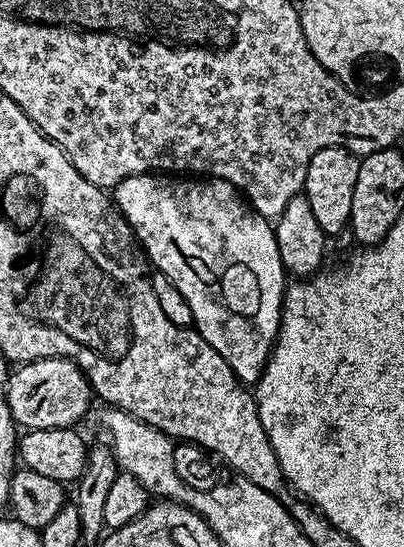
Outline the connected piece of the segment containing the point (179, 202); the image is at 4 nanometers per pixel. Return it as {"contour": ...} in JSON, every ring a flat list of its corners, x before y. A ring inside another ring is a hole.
{"contour":[[133,173,130,177,124,177,121,184,116,185,113,190,113,200,120,213,126,217,131,225,131,230,135,232,139,239,139,244,143,247,146,260,160,273,164,273,167,278,185,295,185,303,189,303,189,311,193,311,193,325,197,332,203,336,205,343,229,363,233,375,242,381,244,385,251,387,259,380,263,374,263,369,267,365,267,360,271,358,271,349,275,346,275,341,279,337,279,314,283,310,283,295,285,292,285,270,281,263,281,251,277,247,274,224,268,218,262,217,256,209,252,209,245,200,242,193,223,180,222,177,207,177,206,179,176,179,171,175,160,175,153,173]]}

